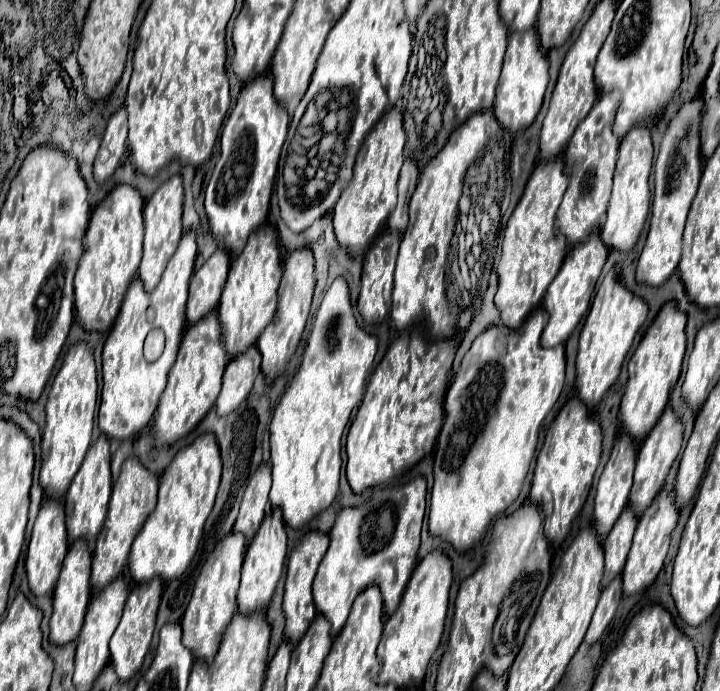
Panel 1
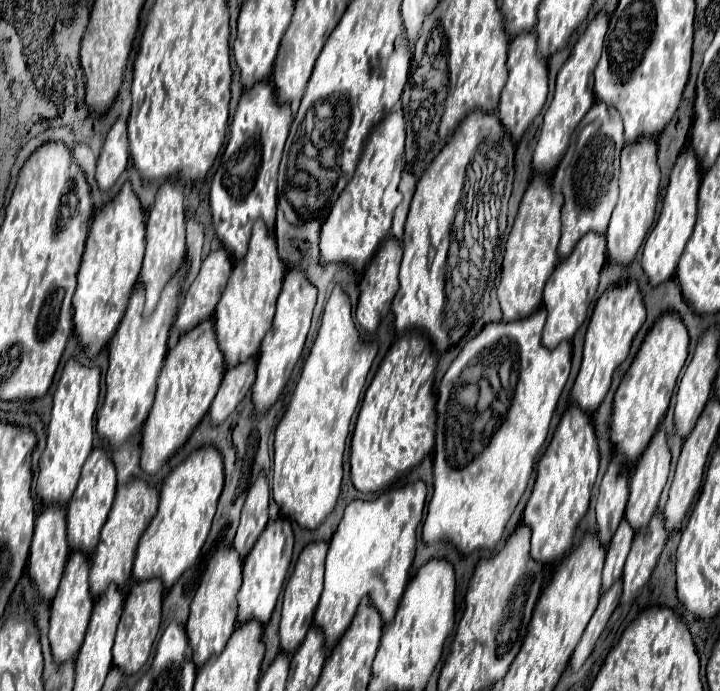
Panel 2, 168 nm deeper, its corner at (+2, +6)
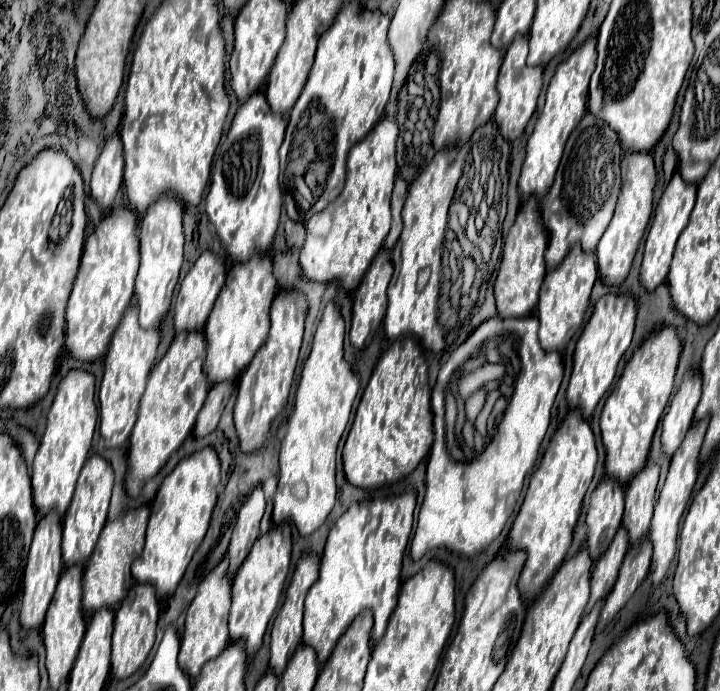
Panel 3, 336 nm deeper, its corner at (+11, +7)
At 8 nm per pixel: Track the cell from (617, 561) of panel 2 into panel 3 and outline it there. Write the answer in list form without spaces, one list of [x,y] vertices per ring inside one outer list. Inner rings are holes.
[[[620,528],[616,532],[608,552],[596,562],[596,566],[592,570],[592,594],[590,594],[590,602],[588,602],[586,610],[584,610],[584,614],[588,614],[592,610],[592,606],[598,600],[606,598],[608,592],[612,590],[626,550],[628,550],[628,532],[624,528]]]

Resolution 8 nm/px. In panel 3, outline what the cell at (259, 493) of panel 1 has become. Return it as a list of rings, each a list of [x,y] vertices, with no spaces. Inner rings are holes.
[[[256,486],[254,492],[246,498],[246,502],[240,508],[240,514],[238,514],[238,520],[236,520],[236,526],[232,532],[232,540],[228,546],[226,556],[230,560],[230,566],[228,566],[230,578],[236,576],[240,564],[244,562],[254,540],[258,538],[258,526],[260,526],[264,508],[266,508],[266,498],[262,492],[262,486]]]

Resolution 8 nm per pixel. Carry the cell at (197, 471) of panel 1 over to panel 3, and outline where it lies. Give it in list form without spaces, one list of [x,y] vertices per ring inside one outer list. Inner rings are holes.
[[[204,448],[204,450],[198,450],[186,458],[182,458],[178,462],[178,466],[164,478],[154,502],[152,502],[152,514],[150,514],[150,522],[148,522],[148,532],[146,532],[146,546],[144,546],[144,552],[142,556],[132,564],[132,576],[134,580],[138,582],[148,582],[156,588],[158,596],[172,596],[178,582],[182,580],[194,552],[198,550],[206,530],[208,530],[208,524],[210,524],[210,516],[212,516],[212,510],[216,506],[216,498],[218,498],[218,488],[220,484],[220,460],[218,460],[218,454],[214,448]]]

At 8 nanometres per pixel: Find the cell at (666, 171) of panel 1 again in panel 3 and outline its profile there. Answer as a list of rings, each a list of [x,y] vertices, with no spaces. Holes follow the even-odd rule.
[[[676,172],[672,176],[668,188],[664,190],[658,206],[656,206],[656,216],[652,220],[652,226],[650,226],[650,232],[648,232],[648,238],[646,238],[646,246],[644,246],[644,260],[642,260],[642,268],[640,268],[640,282],[642,282],[642,286],[648,292],[654,292],[666,280],[676,240],[678,240],[680,232],[686,228],[686,224],[688,224],[690,212],[694,208],[694,200],[696,200],[696,186],[684,182],[680,172]]]

